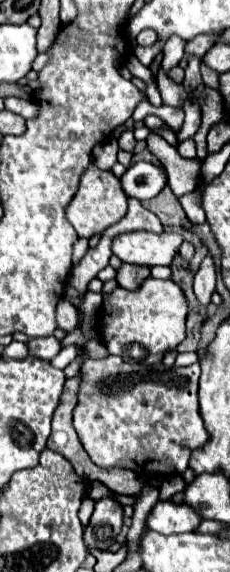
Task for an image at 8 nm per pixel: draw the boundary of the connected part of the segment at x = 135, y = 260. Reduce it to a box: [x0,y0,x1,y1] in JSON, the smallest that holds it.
[113,232,183,266]

